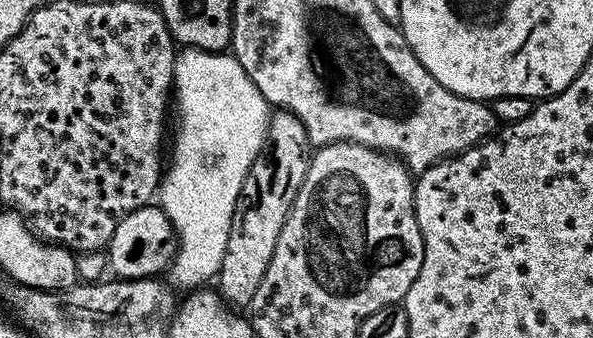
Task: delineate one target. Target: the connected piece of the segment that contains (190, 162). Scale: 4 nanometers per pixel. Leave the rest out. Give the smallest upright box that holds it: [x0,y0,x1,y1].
[158,47,270,291]

